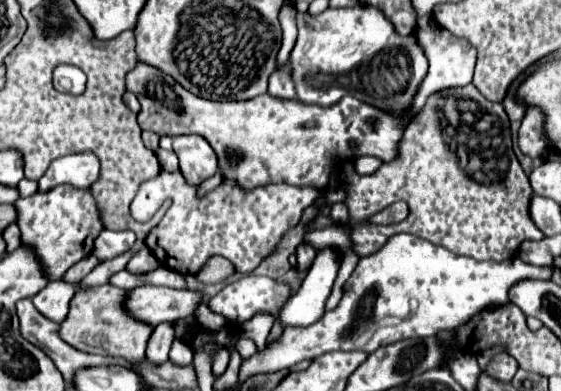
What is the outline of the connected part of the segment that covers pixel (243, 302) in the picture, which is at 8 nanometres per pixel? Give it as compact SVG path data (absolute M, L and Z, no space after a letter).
M253 274L253 276L243 276L243 278L239 278L233 284L227 284L217 296L207 300L207 306L209 306L211 312L225 316L225 320L227 320L231 330L239 330L239 326L243 322L251 320L259 312L265 312L265 314L271 314L273 318L277 318L281 306L289 298L289 294L291 294L291 286L289 284L277 282L277 280L269 278L269 276L255 276Z

